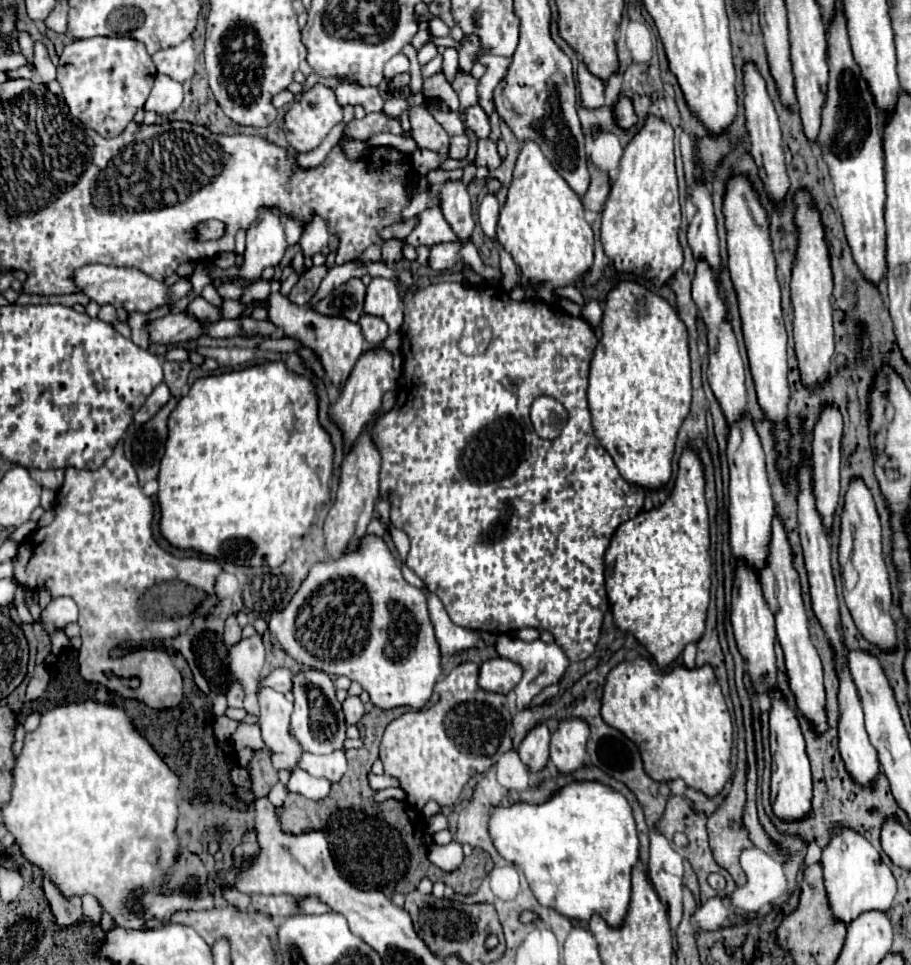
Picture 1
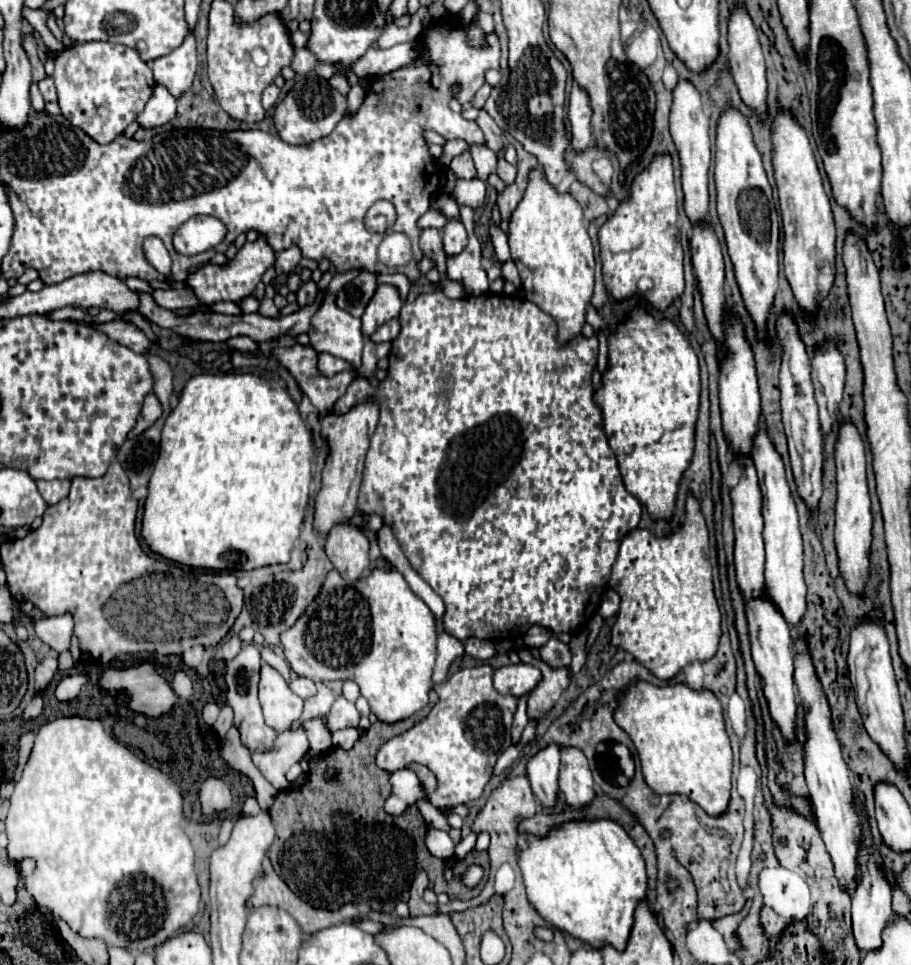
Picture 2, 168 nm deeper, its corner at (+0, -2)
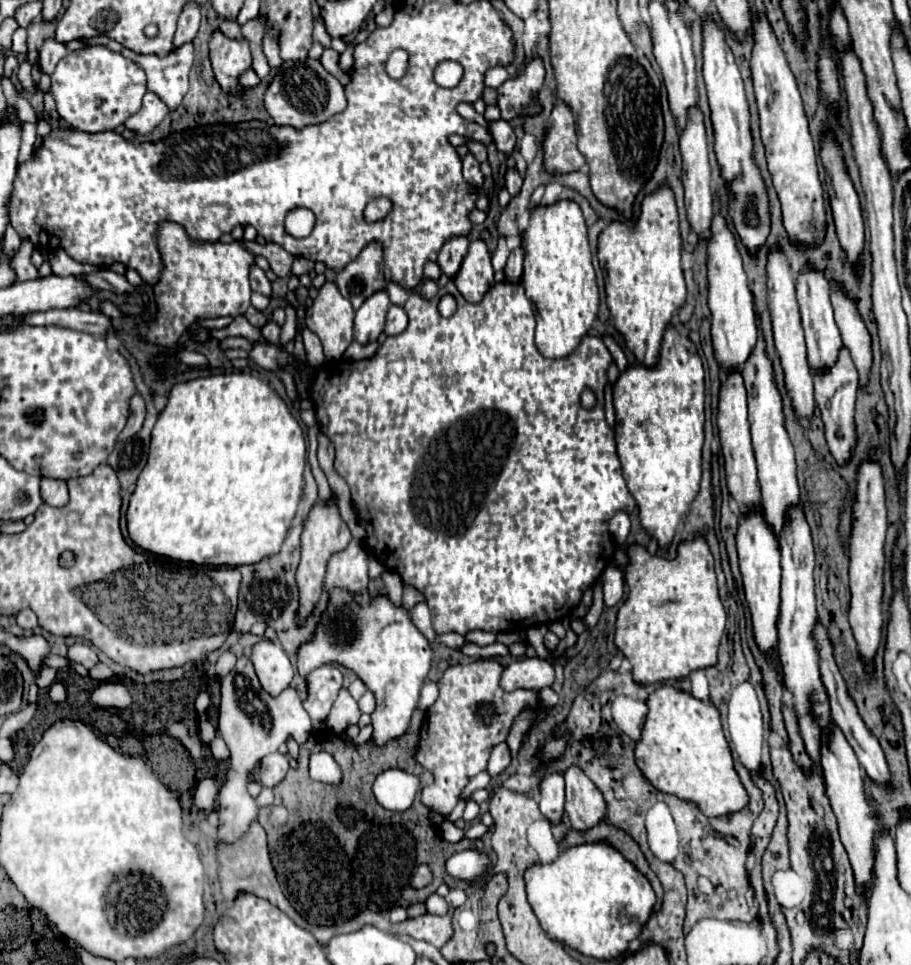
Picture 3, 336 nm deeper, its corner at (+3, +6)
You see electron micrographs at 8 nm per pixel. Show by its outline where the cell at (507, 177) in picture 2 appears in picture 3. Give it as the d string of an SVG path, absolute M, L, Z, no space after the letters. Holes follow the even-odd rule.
M507 168L507 172L505 172L505 186L507 186L511 196L515 196L521 190L521 184L523 184L523 178L517 172L517 168Z

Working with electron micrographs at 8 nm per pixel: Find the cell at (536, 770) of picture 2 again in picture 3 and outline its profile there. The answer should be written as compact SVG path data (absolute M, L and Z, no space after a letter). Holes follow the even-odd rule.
M553 772L541 780L539 786L539 810L551 822L559 822L563 816L563 802L565 802L565 784L563 774Z

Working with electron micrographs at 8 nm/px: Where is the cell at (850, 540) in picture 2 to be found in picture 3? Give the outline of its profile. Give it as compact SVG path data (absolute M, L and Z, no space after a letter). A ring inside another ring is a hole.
M843 348L839 352L839 360L833 368L829 368L823 376L813 376L815 382L815 402L823 414L825 424L825 438L829 444L829 450L839 466L845 466L853 458L855 450L855 396L859 388L859 376L857 368L849 356L849 352Z

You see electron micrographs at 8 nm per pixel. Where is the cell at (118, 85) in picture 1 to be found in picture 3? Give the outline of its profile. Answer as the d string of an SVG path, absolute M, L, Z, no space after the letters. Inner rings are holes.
M87 46L63 56L51 76L51 92L57 102L59 116L77 130L97 134L115 130L141 108L141 98L147 92L143 68L113 52L107 46Z

